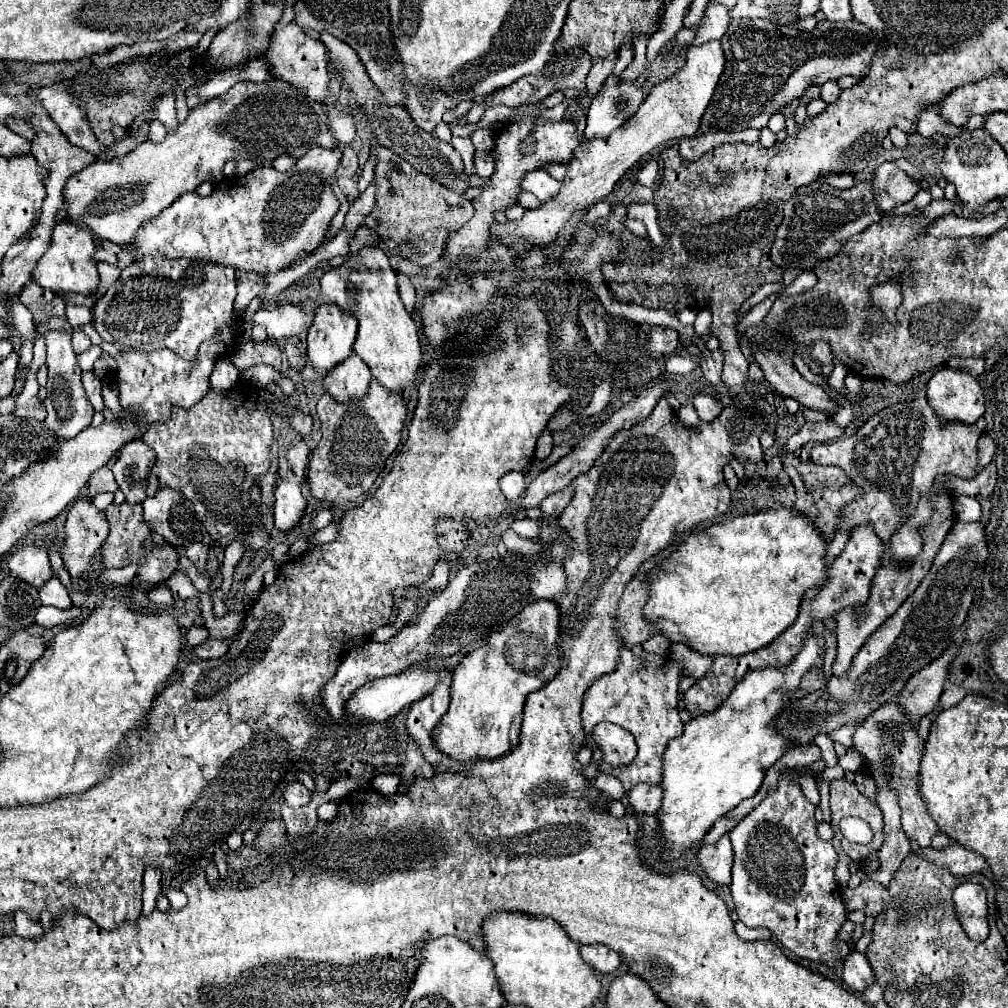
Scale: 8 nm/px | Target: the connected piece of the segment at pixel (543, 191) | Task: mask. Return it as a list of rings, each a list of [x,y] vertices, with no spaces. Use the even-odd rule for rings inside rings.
[[[537,169],[525,175],[525,179],[521,181],[521,187],[537,195],[541,201],[549,201],[549,199],[555,199],[555,195],[561,191],[561,181],[551,177],[545,169]]]

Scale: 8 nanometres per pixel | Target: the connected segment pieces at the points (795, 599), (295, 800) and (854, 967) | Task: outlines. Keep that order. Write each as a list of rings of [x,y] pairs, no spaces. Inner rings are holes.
[[[777,507],[777,509],[767,509],[767,511],[753,513],[753,515],[739,515],[739,517],[733,517],[733,519],[713,523],[711,527],[707,527],[703,531],[691,533],[687,537],[687,541],[667,559],[667,563],[651,575],[651,581],[649,581],[651,597],[649,597],[649,601],[643,609],[643,615],[647,617],[647,621],[653,625],[653,629],[657,633],[667,635],[671,641],[681,641],[681,643],[689,645],[691,649],[695,649],[699,653],[705,653],[705,655],[743,655],[743,653],[751,653],[751,651],[759,649],[761,645],[765,647],[769,641],[779,637],[785,629],[789,629],[791,623],[795,623],[795,619],[799,615],[799,605],[801,605],[803,593],[809,587],[825,585],[825,581],[829,579],[827,577],[825,553],[827,553],[827,539],[821,535],[821,531],[817,531],[815,523],[811,523],[811,519],[807,515],[801,515],[793,507]]]
[[[291,783],[285,787],[285,801],[289,807],[305,807],[311,801],[311,791],[301,783]]]
[[[851,953],[843,965],[843,983],[847,983],[855,991],[865,991],[869,985],[875,983],[873,967],[865,953]]]

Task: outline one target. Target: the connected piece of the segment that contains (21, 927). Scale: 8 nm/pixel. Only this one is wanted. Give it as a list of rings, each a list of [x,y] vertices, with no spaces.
[[[19,911],[19,913],[15,915],[15,925],[17,925],[15,933],[17,933],[19,937],[23,937],[23,939],[37,939],[37,937],[41,937],[41,935],[45,933],[43,927],[41,927],[41,923],[31,921],[23,911]]]

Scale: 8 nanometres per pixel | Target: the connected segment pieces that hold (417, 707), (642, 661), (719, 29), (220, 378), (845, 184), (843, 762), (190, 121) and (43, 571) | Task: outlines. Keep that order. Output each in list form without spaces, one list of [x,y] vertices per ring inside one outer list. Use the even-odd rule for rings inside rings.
[[[443,671],[441,683],[435,687],[435,691],[421,701],[411,705],[409,717],[405,721],[409,735],[417,741],[423,759],[431,765],[439,765],[441,759],[445,759],[445,753],[437,749],[433,741],[433,729],[441,721],[441,717],[447,713],[449,707],[449,687],[451,687],[451,673]]]
[[[629,647],[621,649],[621,661],[617,669],[609,675],[603,675],[597,679],[591,689],[585,695],[583,701],[583,727],[585,727],[585,743],[593,747],[593,759],[599,763],[599,771],[605,771],[613,777],[617,777],[625,791],[631,791],[637,783],[659,783],[661,771],[663,771],[663,755],[665,747],[673,737],[683,735],[683,721],[679,717],[679,681],[685,675],[683,665],[673,659],[671,653],[655,655],[643,651],[639,657],[633,655]],[[601,721],[611,721],[615,725],[621,725],[623,729],[631,731],[637,743],[637,757],[629,765],[621,767],[609,767],[609,763],[603,761],[599,747],[593,741],[593,727]]]
[[[707,5],[707,11],[705,11],[705,19],[693,39],[695,45],[701,45],[701,43],[707,43],[711,39],[721,39],[727,31],[727,25],[731,21],[731,15],[729,15],[729,9],[725,5]]]
[[[221,359],[215,363],[213,373],[211,373],[211,387],[213,389],[231,389],[239,379],[239,371],[229,359]]]
[[[827,175],[825,179],[821,179],[821,183],[827,183],[837,189],[849,189],[855,185],[855,179],[853,175]]]
[[[848,749],[845,755],[839,757],[839,765],[845,769],[845,771],[855,772],[859,770],[865,761],[859,761],[859,755],[856,755],[856,750]]]
[[[271,79],[263,87],[263,83],[239,81],[227,93],[193,107],[187,119],[179,123],[177,131],[169,133],[161,143],[145,141],[137,149],[127,153],[123,159],[95,161],[89,167],[77,171],[77,175],[71,175],[63,191],[65,201],[69,203],[67,215],[79,223],[85,223],[101,239],[109,239],[117,245],[129,245],[133,243],[133,237],[137,237],[137,231],[145,221],[157,217],[163,209],[173,205],[183,193],[195,191],[205,181],[211,183],[221,181],[225,177],[223,173],[225,161],[261,157],[267,163],[271,163],[273,159],[283,155],[299,159],[309,151],[309,147],[325,149],[337,147],[337,139],[331,135],[331,129],[327,129],[323,113],[311,113],[311,105],[293,105],[291,85],[287,83]]]
[[[23,545],[7,559],[7,567],[15,577],[27,581],[33,587],[41,587],[53,577],[47,547],[41,545]]]

